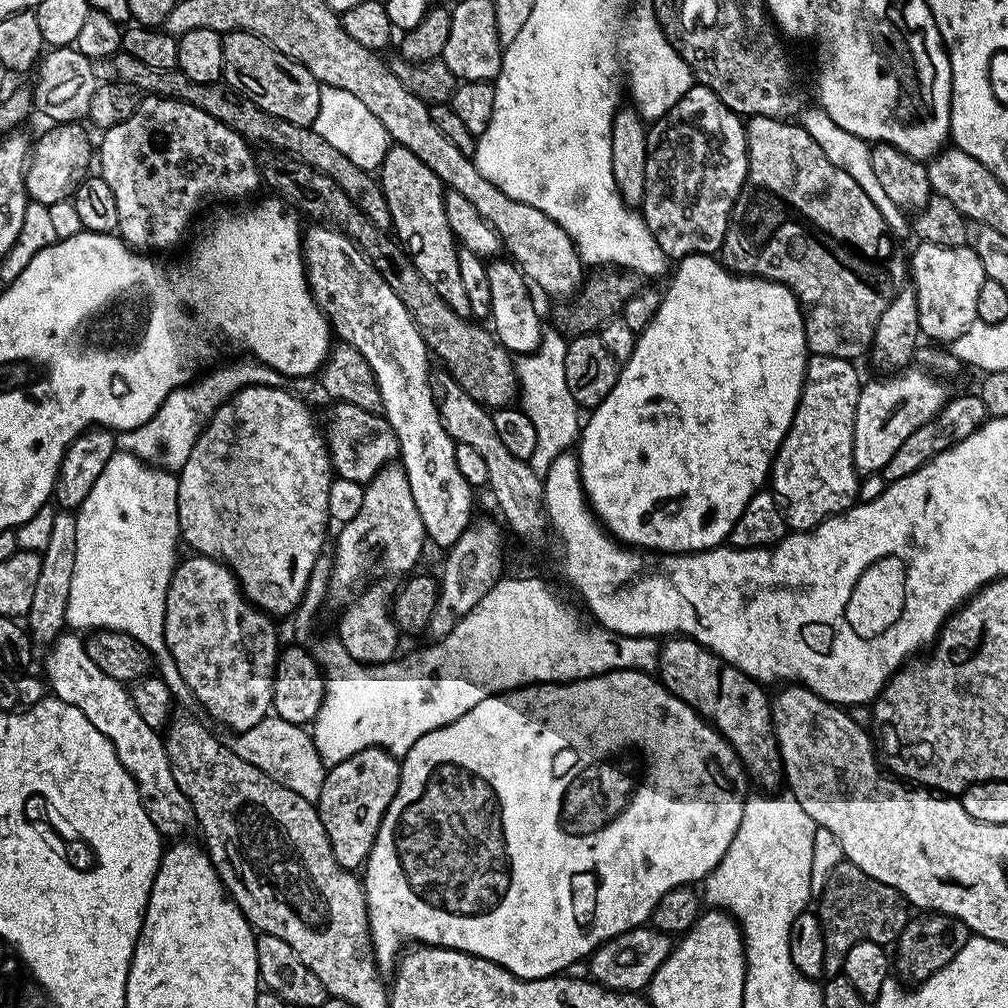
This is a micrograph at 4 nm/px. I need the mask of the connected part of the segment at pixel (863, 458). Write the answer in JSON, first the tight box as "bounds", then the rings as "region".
{"bounds":[854,366,950,477],"region":[[[909,366],[895,374],[872,380],[860,389],[858,406],[854,414],[854,466],[861,477],[871,472],[883,473],[886,462],[894,458],[898,446],[930,418],[944,409],[950,391],[943,379],[937,378],[916,366]]]}

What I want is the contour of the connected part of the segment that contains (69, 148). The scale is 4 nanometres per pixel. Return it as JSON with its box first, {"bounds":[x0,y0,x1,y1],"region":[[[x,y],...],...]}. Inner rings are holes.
{"bounds":[26,122,94,204],"region":[[[80,122],[71,124],[53,123],[31,145],[31,156],[26,170],[26,190],[29,201],[53,204],[71,197],[80,185],[81,179],[89,175],[94,164],[94,140],[88,137],[85,125]]]}

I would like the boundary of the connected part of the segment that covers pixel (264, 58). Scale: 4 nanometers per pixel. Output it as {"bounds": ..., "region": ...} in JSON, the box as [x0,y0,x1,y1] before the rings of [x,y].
{"bounds":[222,32,321,126],"region":[[[225,32],[222,36],[222,58],[224,59],[223,83],[229,88],[253,100],[266,114],[286,118],[298,126],[311,126],[319,108],[321,85],[298,62],[282,54],[270,42],[252,32]]]}

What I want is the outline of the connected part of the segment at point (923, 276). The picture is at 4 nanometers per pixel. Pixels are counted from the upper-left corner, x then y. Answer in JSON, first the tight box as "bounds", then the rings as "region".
{"bounds":[910,242,985,342],"region":[[[923,242],[915,245],[912,256],[910,252],[910,284],[916,289],[918,298],[918,322],[920,331],[925,337],[928,336],[932,342],[950,342],[958,338],[958,334],[965,332],[976,320],[978,310],[978,289],[982,287],[985,274],[982,262],[978,254],[967,246],[962,248],[951,248],[950,246],[938,246],[937,244],[925,244]]]}

